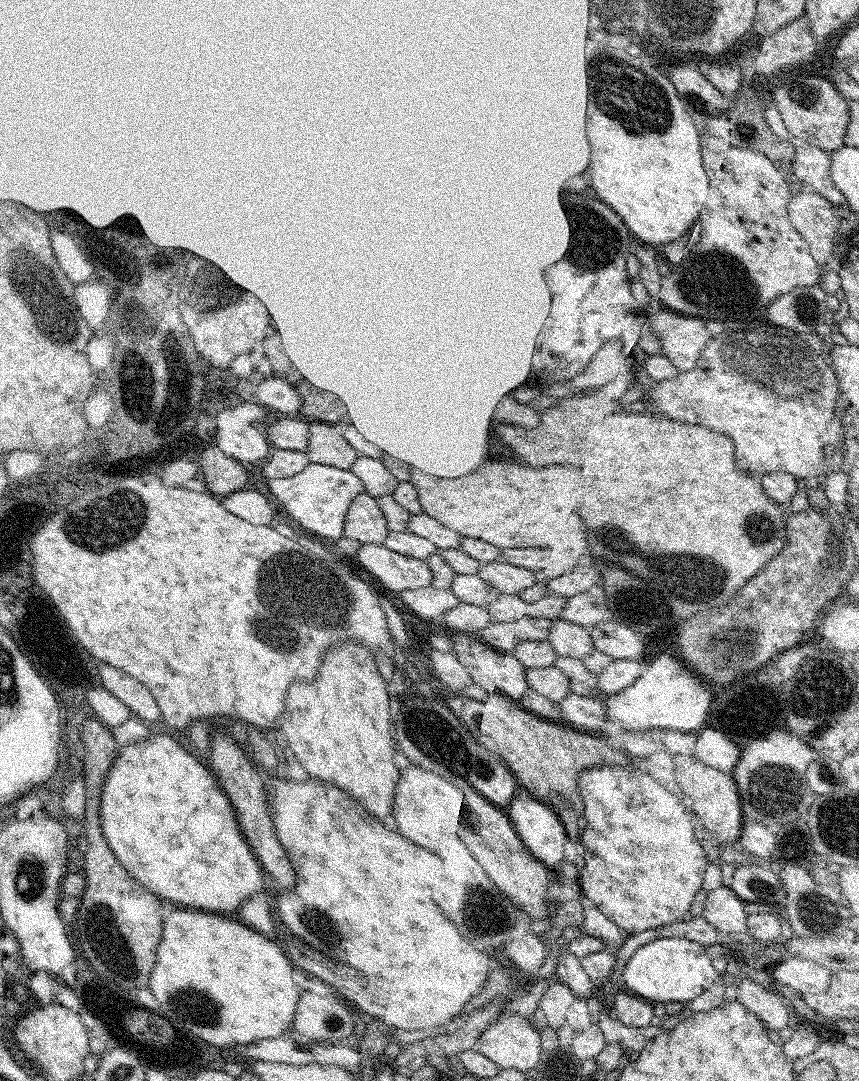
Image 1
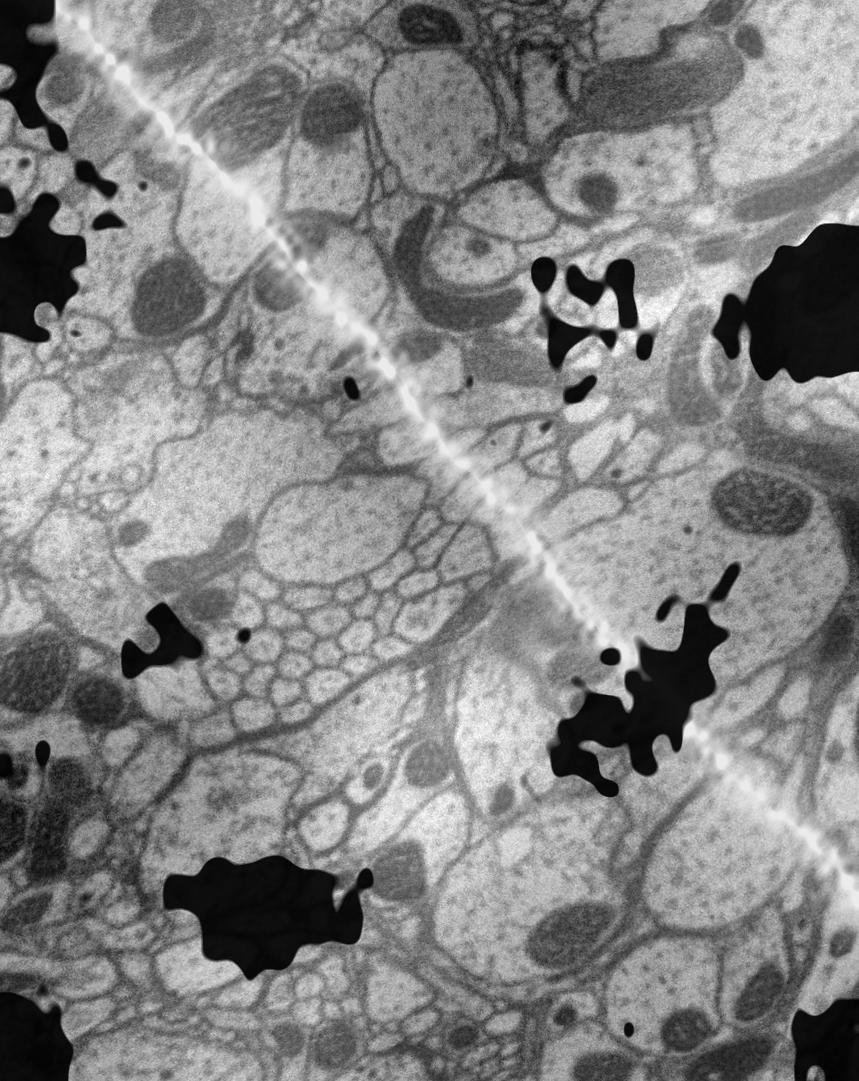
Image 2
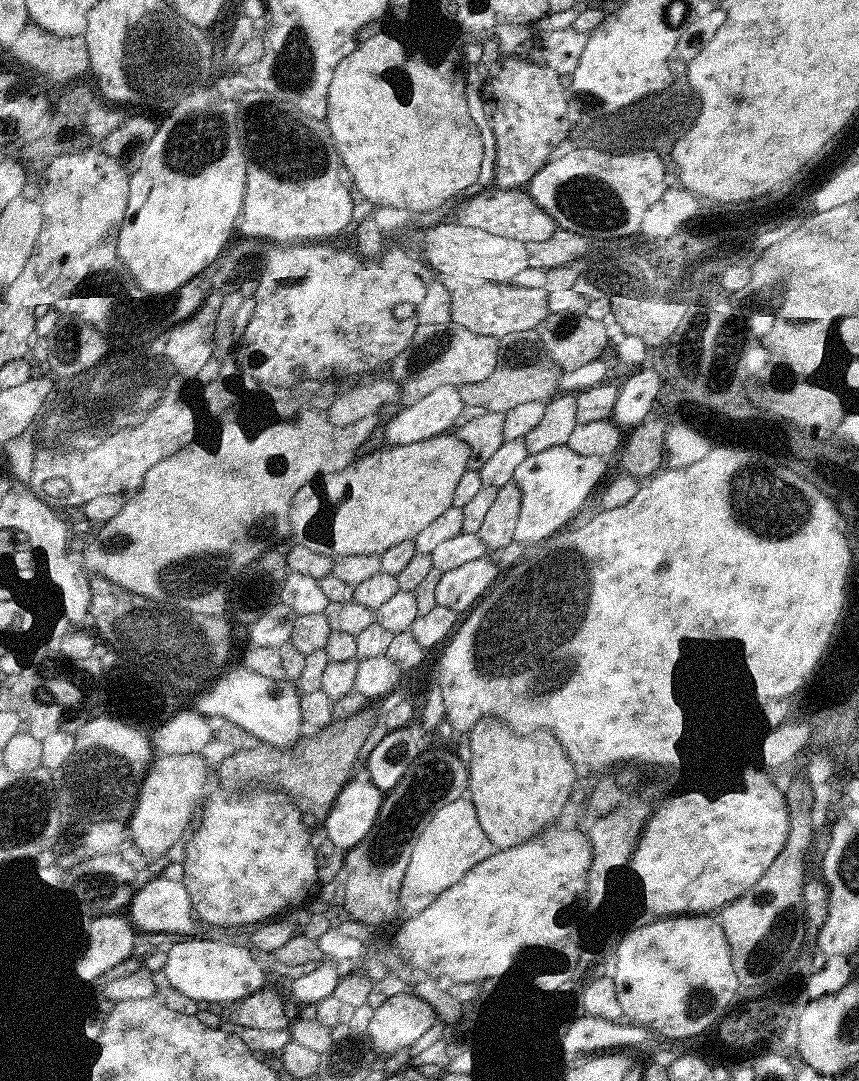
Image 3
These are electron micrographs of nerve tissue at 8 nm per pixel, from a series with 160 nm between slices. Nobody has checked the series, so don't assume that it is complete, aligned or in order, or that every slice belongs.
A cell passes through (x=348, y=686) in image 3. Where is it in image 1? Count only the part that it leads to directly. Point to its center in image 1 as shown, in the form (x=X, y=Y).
(x=552, y=684)

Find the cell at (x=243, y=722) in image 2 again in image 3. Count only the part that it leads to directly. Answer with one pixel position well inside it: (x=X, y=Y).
(x=317, y=708)

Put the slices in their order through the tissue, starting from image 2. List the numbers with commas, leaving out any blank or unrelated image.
2, 1, 3

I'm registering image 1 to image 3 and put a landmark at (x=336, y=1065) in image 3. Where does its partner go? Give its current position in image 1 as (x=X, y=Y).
(x=572, y=1078)

